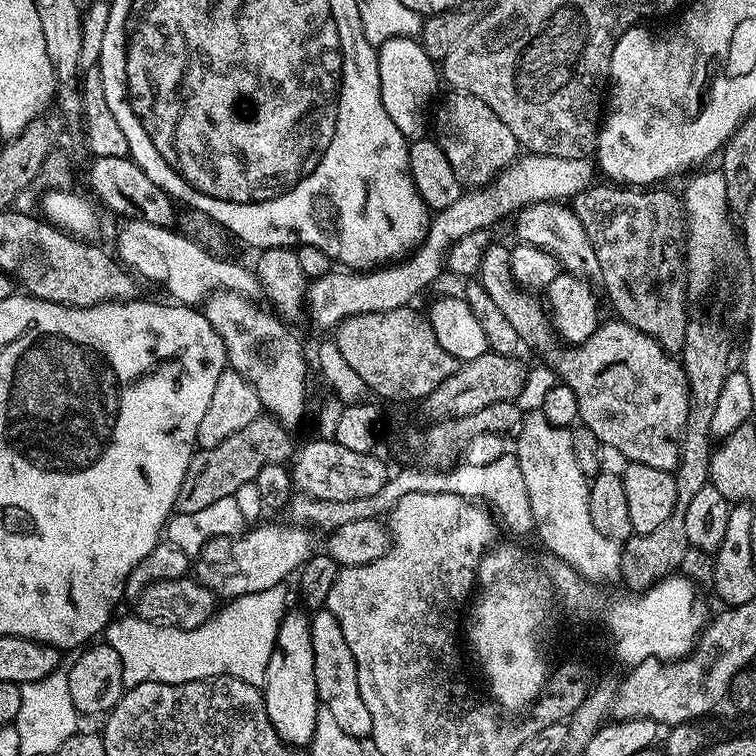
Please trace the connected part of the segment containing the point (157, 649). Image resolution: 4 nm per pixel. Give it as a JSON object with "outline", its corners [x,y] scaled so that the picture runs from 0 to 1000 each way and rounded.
{"outline":[[[368,798],[349,799],[349,812],[325,812],[325,820],[317,820],[315,831],[302,831],[302,836],[263,836],[257,828],[257,839],[243,839],[243,828],[153,817],[140,832],[140,849],[156,860],[159,888],[171,906],[188,902],[245,905],[253,899],[274,899],[278,894],[308,894],[320,899],[325,889],[317,884],[339,884],[337,898],[347,902],[360,864],[368,857],[365,847],[377,808],[378,804],[368,804]]]}

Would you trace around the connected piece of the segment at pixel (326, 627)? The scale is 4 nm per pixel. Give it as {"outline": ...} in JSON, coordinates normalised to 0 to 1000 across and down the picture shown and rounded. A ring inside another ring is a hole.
{"outline":[[[433,802],[419,803],[411,811],[410,839],[405,847],[406,851],[413,851],[410,872],[418,903],[418,921],[426,935],[437,939],[442,955],[447,955],[447,960],[458,971],[475,979],[491,975],[492,951],[489,939],[484,939],[484,929],[479,929],[479,918],[474,913],[474,886],[468,881],[468,865],[463,865],[463,854],[458,854],[458,843],[452,840],[452,828],[447,828],[447,817],[442,817]]]}

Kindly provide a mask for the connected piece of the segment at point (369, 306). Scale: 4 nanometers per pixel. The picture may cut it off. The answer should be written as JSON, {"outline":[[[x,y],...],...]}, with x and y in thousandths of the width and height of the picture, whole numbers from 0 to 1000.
{"outline":[[[560,321],[534,345],[491,358],[487,362],[489,365],[448,357],[450,360],[431,362],[414,374],[411,372],[405,386],[407,415],[421,430],[438,435],[458,419],[492,411],[516,411],[541,403],[545,394],[578,365],[582,354],[585,357],[589,335],[563,331],[566,328]]]}

